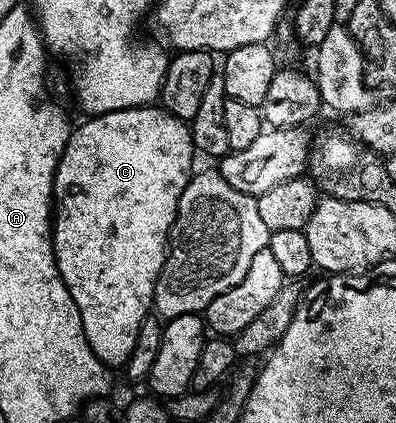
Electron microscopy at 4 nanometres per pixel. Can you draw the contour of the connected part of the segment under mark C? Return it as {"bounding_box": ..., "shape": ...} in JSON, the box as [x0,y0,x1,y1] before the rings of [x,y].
{"bounding_box":[53,105,195,368],"shape":[[[160,105],[133,106],[130,110],[116,110],[84,119],[86,122],[81,127],[74,129],[67,140],[67,148],[57,165],[55,180],[53,181],[53,251],[55,252],[55,264],[59,268],[59,276],[63,276],[63,284],[67,284],[67,292],[71,292],[71,300],[81,313],[81,319],[85,325],[85,335],[99,360],[110,368],[124,367],[125,362],[131,356],[135,348],[135,336],[139,336],[139,324],[150,317],[153,304],[153,293],[159,272],[165,263],[165,252],[169,241],[169,229],[173,227],[173,221],[177,215],[177,205],[183,196],[183,188],[187,188],[189,179],[193,177],[195,170],[193,156],[195,149],[192,142],[192,132],[186,123],[180,118],[169,114]]]}

